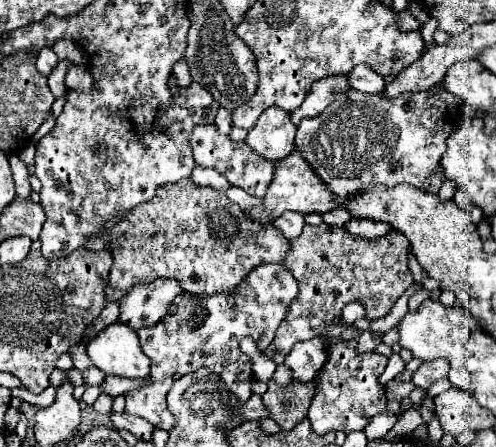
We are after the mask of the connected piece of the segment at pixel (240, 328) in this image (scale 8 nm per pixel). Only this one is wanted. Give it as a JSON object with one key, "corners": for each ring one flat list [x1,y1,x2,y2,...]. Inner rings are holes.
{"corners":[[258,265,252,273,238,285,236,293,228,295,212,295,200,297,192,293,182,293,172,303,172,309,152,327,144,327,138,331,142,351,150,357,152,363,152,385,126,393,126,411,130,415,138,415,148,419,158,429,172,427,172,415,166,409,166,395,172,383,196,371,198,367,210,367,214,373,222,375,222,381,232,391,232,405,240,405,252,395,250,379,252,379,252,363,248,355,244,355,238,343,250,335,256,339,258,349,264,351,288,313,290,303,298,295,298,281,294,275,284,269,284,265]]}

